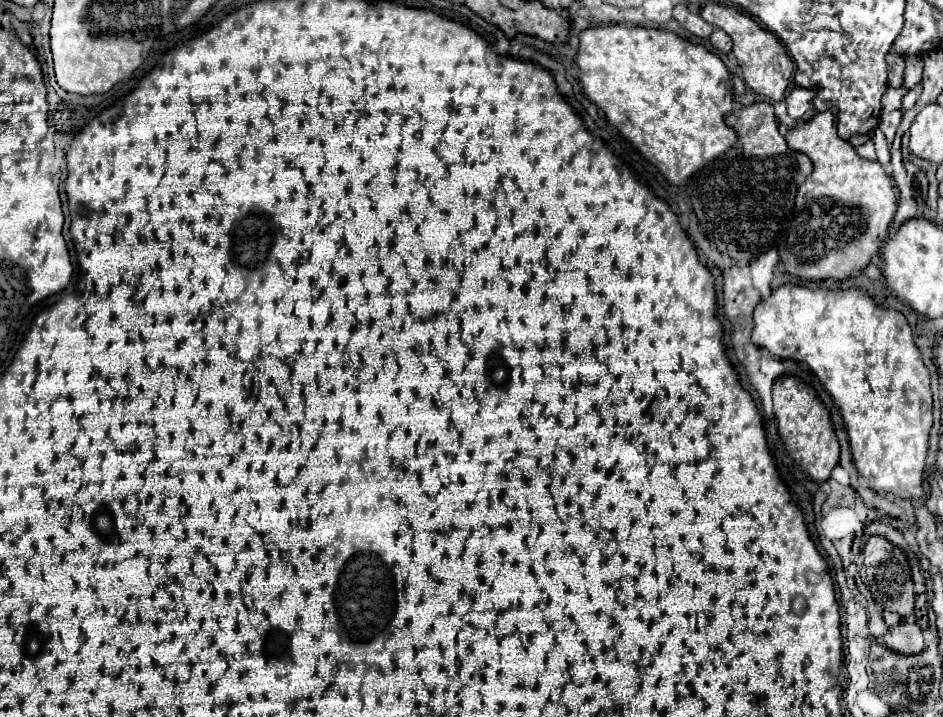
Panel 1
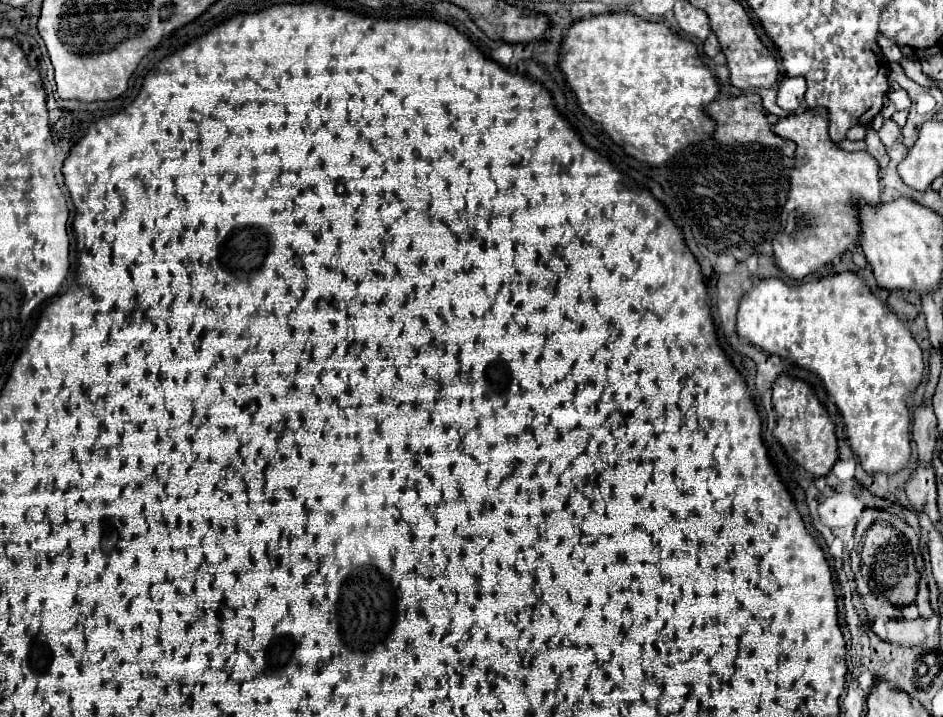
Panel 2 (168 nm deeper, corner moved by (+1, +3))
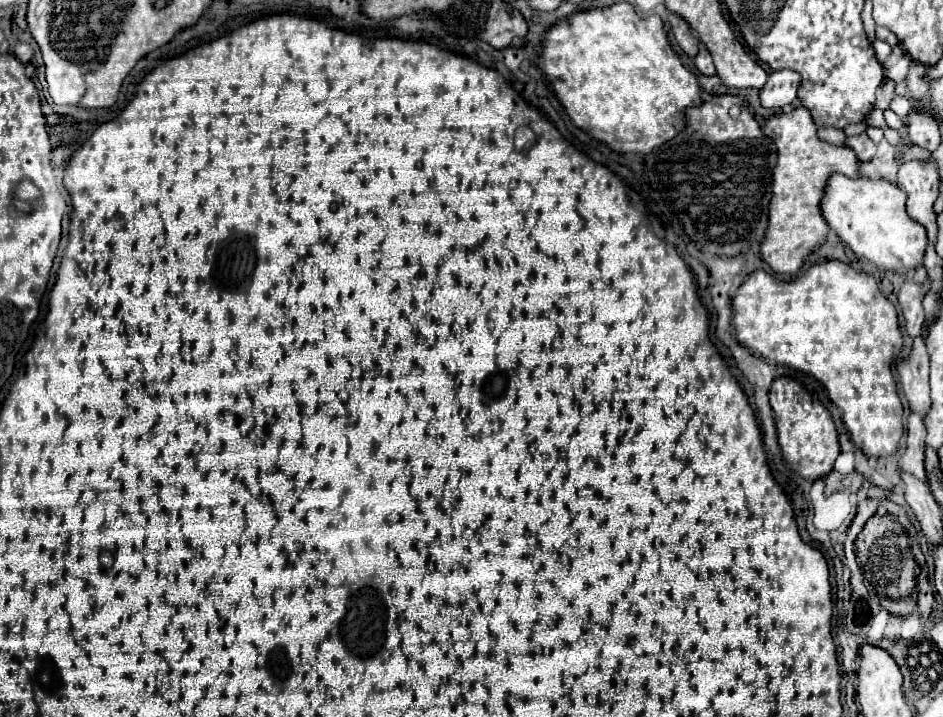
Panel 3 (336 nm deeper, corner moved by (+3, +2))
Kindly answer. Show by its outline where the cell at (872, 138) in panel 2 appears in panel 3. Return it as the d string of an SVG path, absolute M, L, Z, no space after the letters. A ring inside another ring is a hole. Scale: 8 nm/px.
M859 134L859 136L847 138L847 140L845 140L845 146L851 148L851 150L857 154L857 158L859 158L861 162L869 162L869 160L873 158L875 150L877 150L875 144L869 140L867 134Z

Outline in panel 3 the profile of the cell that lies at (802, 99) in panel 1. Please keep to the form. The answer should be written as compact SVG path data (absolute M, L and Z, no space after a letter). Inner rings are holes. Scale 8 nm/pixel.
M777 70L769 74L765 86L759 90L759 102L763 108L783 108L785 104L793 104L797 98L797 88L801 84L801 78L795 70Z

